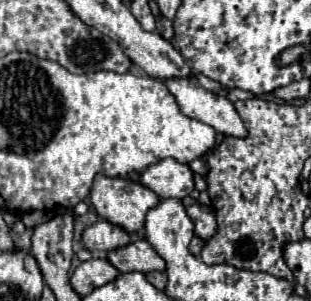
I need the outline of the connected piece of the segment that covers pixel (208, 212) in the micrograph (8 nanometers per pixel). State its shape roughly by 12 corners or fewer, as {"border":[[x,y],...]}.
{"border":[[193,203],[187,215],[195,235],[209,239],[217,231],[211,207]]}

